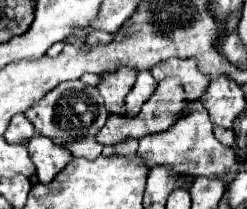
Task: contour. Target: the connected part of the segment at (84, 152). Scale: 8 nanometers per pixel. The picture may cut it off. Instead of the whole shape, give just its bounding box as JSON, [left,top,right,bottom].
[26,80,108,160]

